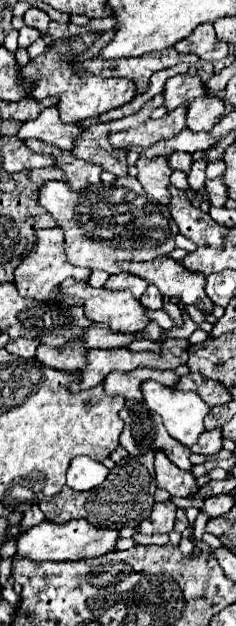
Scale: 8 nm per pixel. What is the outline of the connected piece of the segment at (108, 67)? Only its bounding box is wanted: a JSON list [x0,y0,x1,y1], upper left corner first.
[77,47,179,93]

